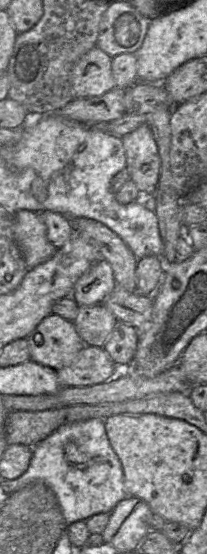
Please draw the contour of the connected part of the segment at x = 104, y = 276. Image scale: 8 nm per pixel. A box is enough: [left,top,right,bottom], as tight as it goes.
[71,259,116,306]

